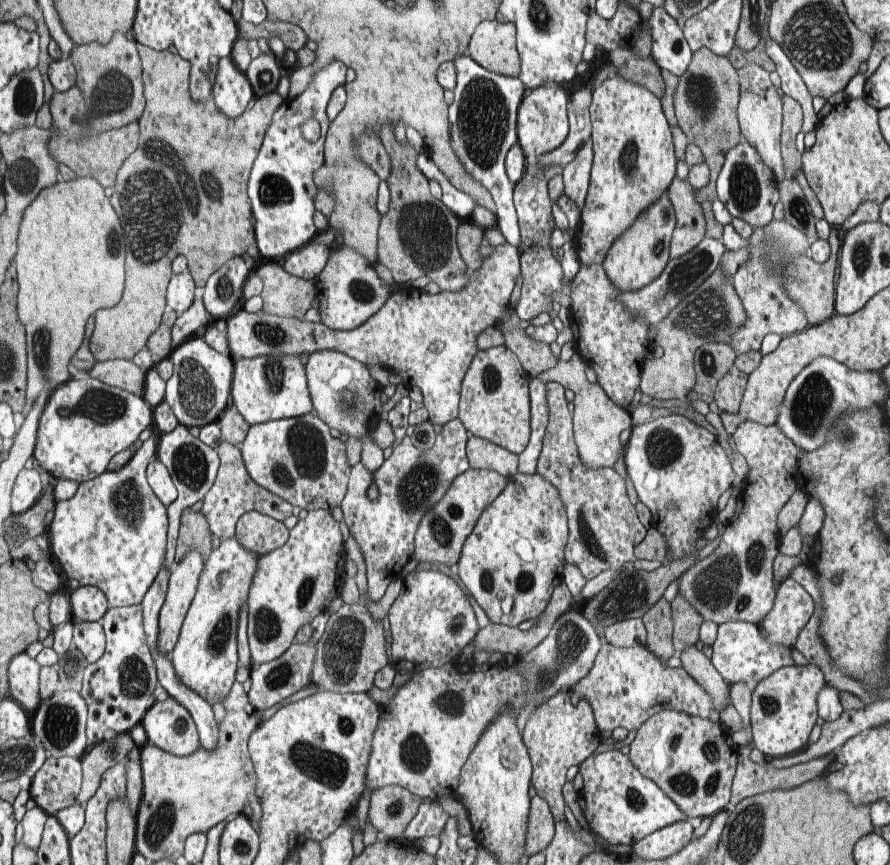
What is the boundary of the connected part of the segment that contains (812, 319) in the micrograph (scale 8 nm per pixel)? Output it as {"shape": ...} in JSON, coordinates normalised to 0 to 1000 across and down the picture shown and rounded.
{"shape":[[[935,261],[931,275],[931,298],[926,304],[917,304],[908,294],[896,296],[892,304],[883,310],[883,333],[888,345],[902,360],[907,366],[908,377],[925,375],[938,362],[938,324],[943,308],[943,292],[946,282],[942,275],[940,266]]]}

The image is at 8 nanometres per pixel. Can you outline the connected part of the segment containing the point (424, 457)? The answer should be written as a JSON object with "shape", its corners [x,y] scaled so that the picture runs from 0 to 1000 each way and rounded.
{"shape":[[[513,482],[498,491],[485,519],[467,519],[456,504],[444,513],[440,527],[425,545],[417,546],[404,534],[397,541],[392,569],[382,586],[393,618],[404,630],[411,649],[412,691],[417,696],[428,694],[436,675],[452,668],[454,652],[464,643],[465,615],[470,614],[472,601],[502,572],[510,556],[528,542],[526,506],[528,502]]]}

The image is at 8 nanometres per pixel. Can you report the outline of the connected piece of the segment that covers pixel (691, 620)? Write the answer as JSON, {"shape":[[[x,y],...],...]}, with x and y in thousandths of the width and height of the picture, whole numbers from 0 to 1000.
{"shape":[[[760,689],[756,695],[758,719],[758,749],[766,755],[771,749],[781,747],[785,740],[785,727],[790,723],[790,714],[775,696]]]}

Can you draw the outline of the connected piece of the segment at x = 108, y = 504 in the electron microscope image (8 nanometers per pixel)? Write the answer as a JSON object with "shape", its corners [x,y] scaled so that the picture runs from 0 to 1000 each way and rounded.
{"shape":[[[171,502],[162,513],[156,517],[148,531],[137,542],[125,545],[120,543],[116,549],[104,555],[99,555],[89,560],[85,571],[80,578],[66,579],[60,584],[61,597],[54,605],[52,615],[55,624],[56,640],[73,669],[83,669],[90,674],[90,679],[106,677],[112,680],[115,686],[119,687],[120,696],[124,702],[148,702],[161,697],[162,689],[170,681],[170,676],[179,667],[179,662],[183,659],[184,640],[187,640],[187,615],[189,615],[189,597],[187,597],[187,584],[175,575],[173,566],[165,557],[165,540],[170,533],[178,526],[178,511],[175,511],[175,502]]]}

